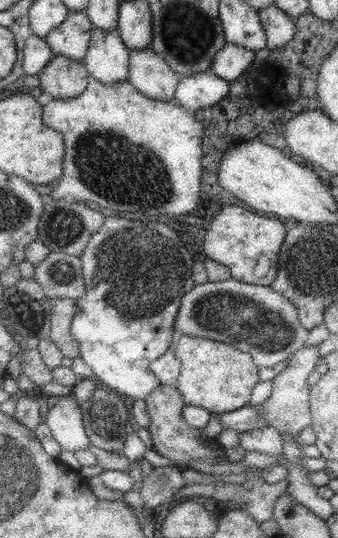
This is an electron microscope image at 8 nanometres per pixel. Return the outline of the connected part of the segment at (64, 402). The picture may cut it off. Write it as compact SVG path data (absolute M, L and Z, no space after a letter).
M72 393L58 396L56 405L48 409L45 424L62 449L75 453L76 450L90 448L91 442L86 434L82 410Z

